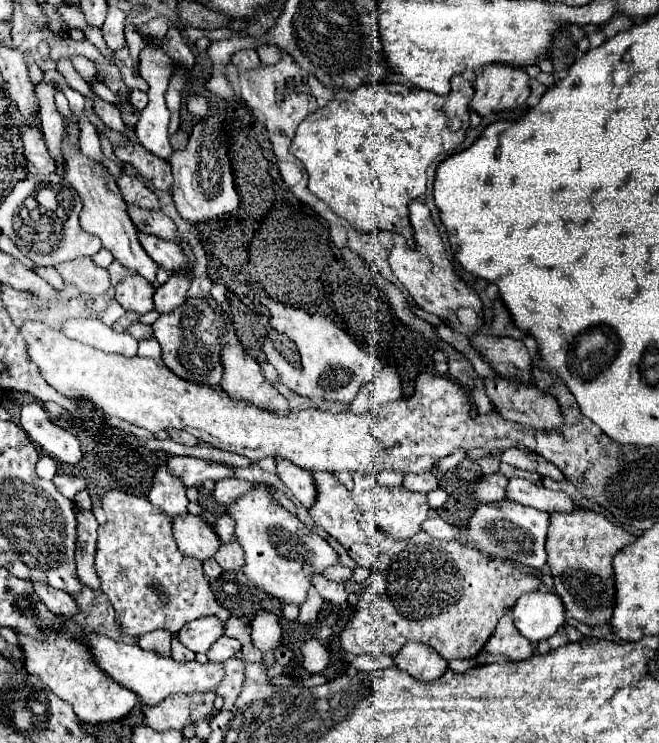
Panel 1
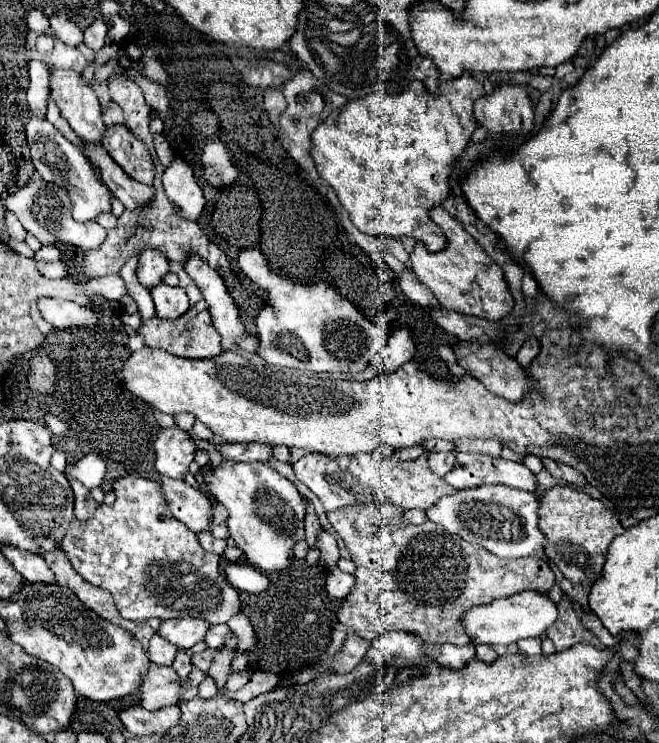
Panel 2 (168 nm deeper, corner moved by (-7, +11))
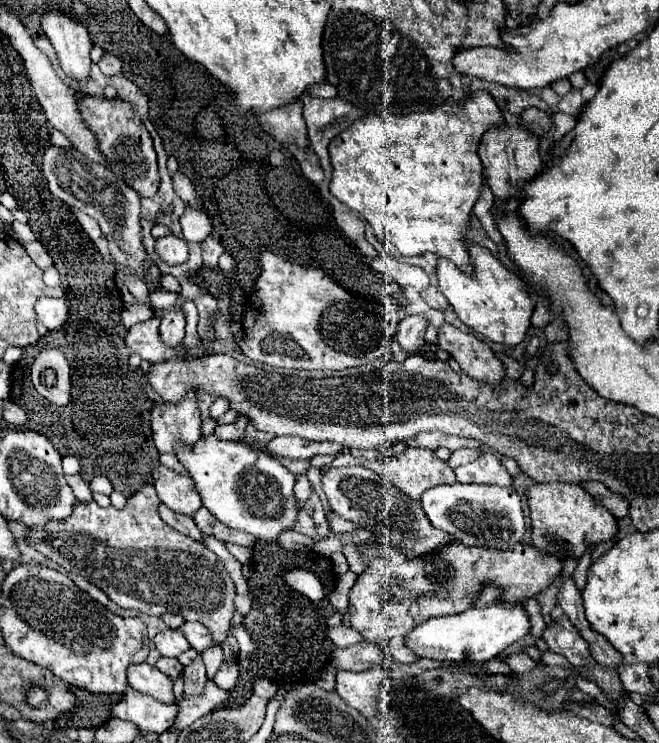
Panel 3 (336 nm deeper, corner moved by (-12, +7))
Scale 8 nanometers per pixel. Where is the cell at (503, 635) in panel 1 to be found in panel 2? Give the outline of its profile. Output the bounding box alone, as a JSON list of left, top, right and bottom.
[517,638,541,656]

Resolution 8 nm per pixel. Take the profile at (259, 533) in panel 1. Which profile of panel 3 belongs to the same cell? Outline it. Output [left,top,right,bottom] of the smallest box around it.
[178,434,300,544]

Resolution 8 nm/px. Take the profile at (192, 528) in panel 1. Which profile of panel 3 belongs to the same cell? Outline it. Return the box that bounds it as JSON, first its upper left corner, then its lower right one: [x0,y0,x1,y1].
[152,466,202,518]

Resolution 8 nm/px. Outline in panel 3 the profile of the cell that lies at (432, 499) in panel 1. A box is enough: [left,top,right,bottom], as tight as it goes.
[454,452,514,486]

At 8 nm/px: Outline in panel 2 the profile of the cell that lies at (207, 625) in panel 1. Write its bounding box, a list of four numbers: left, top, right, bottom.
[157,618,209,648]

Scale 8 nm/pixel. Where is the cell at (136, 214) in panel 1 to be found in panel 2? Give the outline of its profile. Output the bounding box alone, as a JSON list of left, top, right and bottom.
[83,144,153,210]

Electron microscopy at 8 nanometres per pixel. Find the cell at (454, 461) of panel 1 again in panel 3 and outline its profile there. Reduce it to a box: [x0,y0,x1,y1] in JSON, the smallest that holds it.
[366,448,454,500]

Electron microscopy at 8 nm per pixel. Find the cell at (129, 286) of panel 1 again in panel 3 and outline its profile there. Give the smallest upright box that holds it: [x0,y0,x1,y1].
[154,234,188,266]

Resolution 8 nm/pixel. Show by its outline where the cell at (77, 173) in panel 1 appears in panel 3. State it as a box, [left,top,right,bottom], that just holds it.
[42,8,92,102]

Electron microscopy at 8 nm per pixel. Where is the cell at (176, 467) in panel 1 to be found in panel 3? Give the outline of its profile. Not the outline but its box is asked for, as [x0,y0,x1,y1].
[266,438,342,460]

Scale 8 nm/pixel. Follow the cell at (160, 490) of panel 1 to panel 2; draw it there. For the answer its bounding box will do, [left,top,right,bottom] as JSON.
[155,426,195,478]

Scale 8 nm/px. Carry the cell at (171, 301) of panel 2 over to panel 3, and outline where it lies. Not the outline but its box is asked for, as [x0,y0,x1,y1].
[160,310,186,344]

